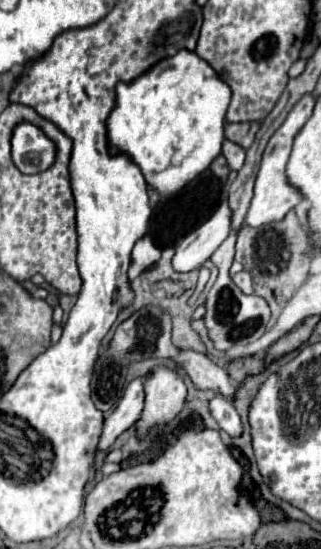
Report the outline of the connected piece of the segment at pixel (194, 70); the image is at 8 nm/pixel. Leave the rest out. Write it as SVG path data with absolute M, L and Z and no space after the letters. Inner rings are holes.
M181 49L149 73L115 87L115 107L105 121L109 155L127 155L141 169L151 189L159 195L175 195L211 165L221 153L225 137L243 149L253 143L261 123L245 121L225 125L229 99L231 89L215 77L215 71L195 53Z

